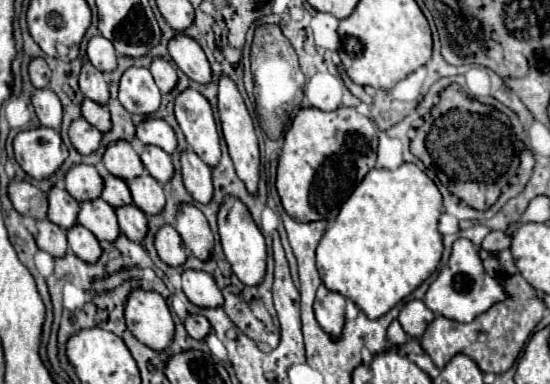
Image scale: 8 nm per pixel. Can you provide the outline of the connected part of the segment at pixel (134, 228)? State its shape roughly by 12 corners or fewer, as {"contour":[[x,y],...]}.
{"contour":[[135,205],[117,211],[119,227],[131,241],[147,235],[147,215]]}

